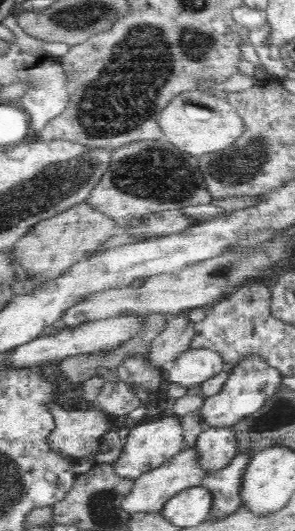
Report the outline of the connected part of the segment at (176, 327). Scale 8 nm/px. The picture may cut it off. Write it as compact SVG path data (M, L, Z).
M187 310L169 317L165 329L150 343L148 363L161 369L169 366L181 353L189 350L195 331L195 324L189 320Z

